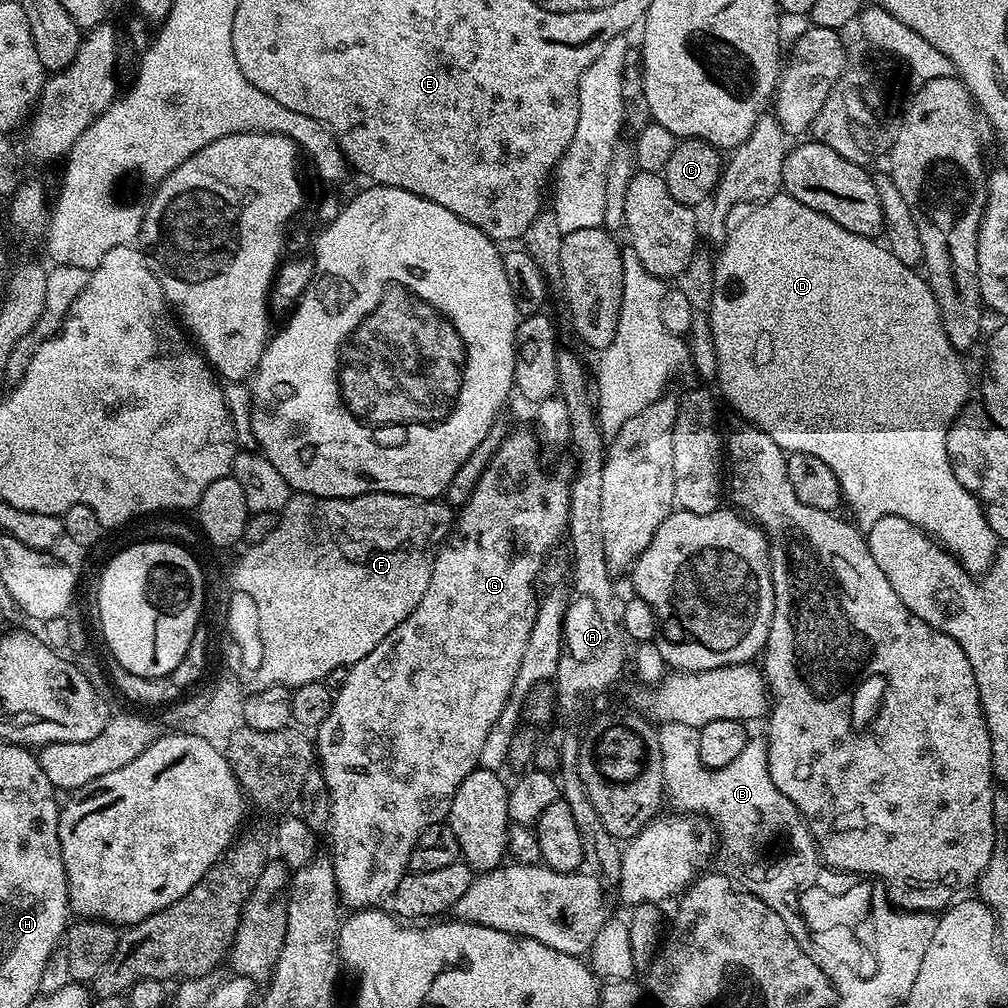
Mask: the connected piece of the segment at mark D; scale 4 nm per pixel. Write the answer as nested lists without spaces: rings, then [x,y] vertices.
[[[777,194],[769,200],[751,205],[745,212],[748,212],[745,216],[737,215],[731,221],[724,243],[719,245],[720,257],[719,254],[715,257],[713,270],[711,321],[717,350],[716,380],[724,391],[725,398],[732,403],[735,415],[766,430],[766,434],[770,434],[770,438],[774,438],[774,442],[778,442],[785,453],[801,452],[814,458],[822,458],[822,462],[826,462],[826,466],[834,470],[843,499],[852,507],[851,519],[857,528],[867,529],[869,524],[878,522],[878,518],[883,516],[906,518],[906,522],[928,533],[940,547],[947,548],[967,572],[987,572],[996,556],[996,535],[986,522],[980,499],[973,492],[968,492],[962,482],[958,482],[946,454],[946,434],[954,418],[970,400],[968,372],[960,361],[961,353],[947,340],[946,330],[943,329],[942,318],[939,316],[938,302],[935,301],[927,279],[919,271],[898,262],[898,258],[894,258],[891,250],[879,239],[854,234],[838,226],[838,222],[826,218],[826,214],[818,214],[818,210],[802,206],[802,202],[798,202],[793,196]]]

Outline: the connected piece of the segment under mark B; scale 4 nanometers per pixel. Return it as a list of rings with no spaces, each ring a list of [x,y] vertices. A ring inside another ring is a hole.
[[[660,724],[656,737],[662,750],[664,794],[677,813],[703,814],[718,833],[719,871],[732,879],[733,885],[750,890],[755,896],[764,892],[764,865],[760,848],[764,840],[777,832],[780,838],[796,844],[796,860],[788,860],[788,876],[796,868],[804,868],[812,876],[818,849],[812,832],[799,810],[774,786],[768,769],[768,745],[763,739],[749,739],[746,750],[730,762],[730,766],[708,768],[698,758],[697,729],[685,724]]]

